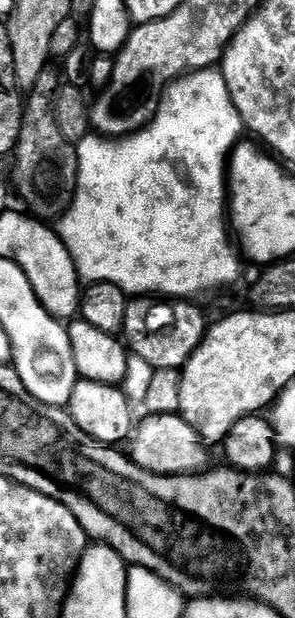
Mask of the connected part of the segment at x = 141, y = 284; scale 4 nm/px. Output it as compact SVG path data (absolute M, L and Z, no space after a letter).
M222 69L197 70L185 74L179 81L167 87L159 113L152 119L150 125L140 132L130 137L116 138L104 137L92 132L77 143L75 151L79 157L79 187L75 193L75 203L63 215L57 226L58 235L68 246L77 265L83 262L83 234L87 234L87 242L91 242L95 250L103 250L103 258L115 258L115 262L131 262L135 270L143 270L143 274L131 274L131 278L127 278L127 282L131 282L131 286L127 286L124 290L128 296L170 296L175 300L191 300L196 297L194 294L203 294L206 290L219 290L222 286L231 286L242 276L244 259L240 251L238 249L235 251L231 247L230 240L227 239L227 228L229 232L229 159L245 134L245 123L235 107L231 92Z

